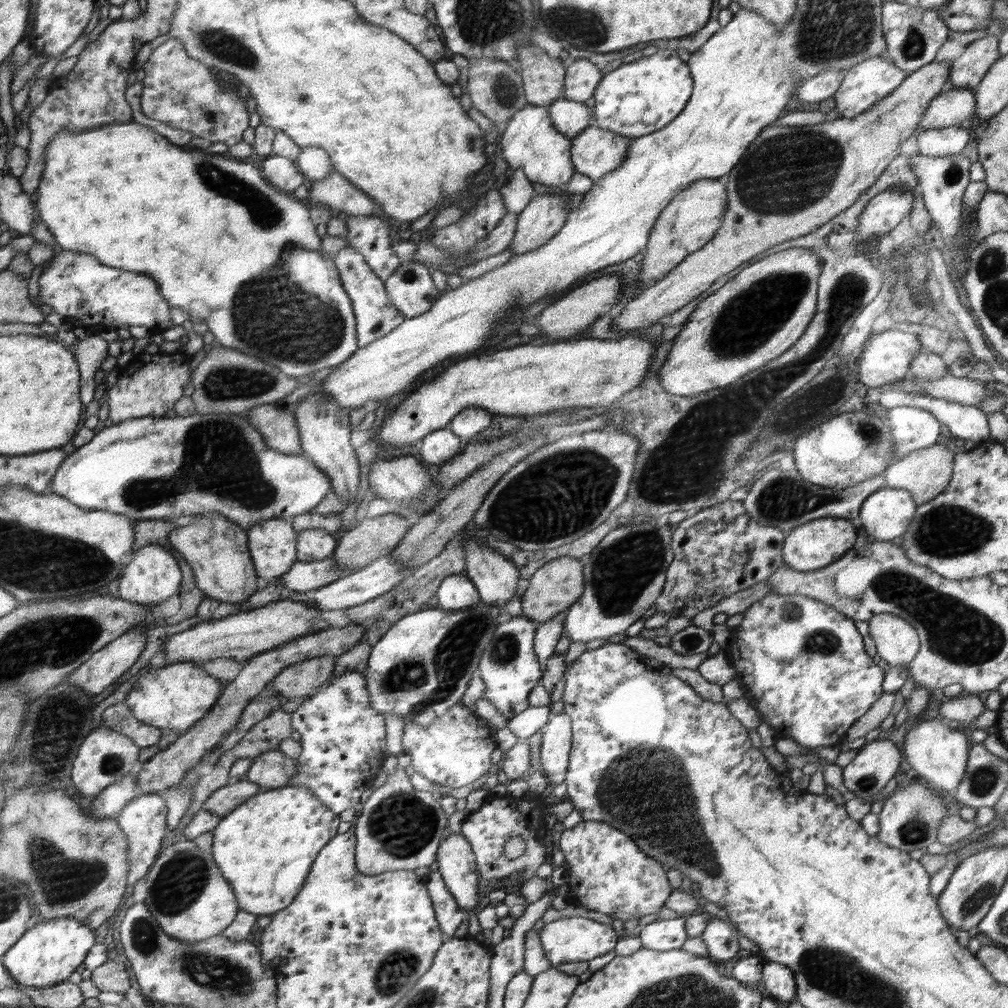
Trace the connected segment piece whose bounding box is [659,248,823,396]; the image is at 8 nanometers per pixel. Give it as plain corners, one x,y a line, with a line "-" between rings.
795,248
780,251
742,269
716,292
703,297
678,333
668,359
659,370
662,386
670,394
678,396
704,393
712,388
728,386
746,372
756,370
784,354
804,334
815,315
818,281
823,267
821,263
821,258
813,250

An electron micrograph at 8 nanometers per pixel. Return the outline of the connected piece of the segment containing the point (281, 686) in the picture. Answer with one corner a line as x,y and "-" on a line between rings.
333,655
319,656
287,666
273,678
270,688
288,699
308,697
333,676
335,659

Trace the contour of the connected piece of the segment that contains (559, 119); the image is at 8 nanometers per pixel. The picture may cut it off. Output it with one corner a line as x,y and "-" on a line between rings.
558,99
547,107
552,124
569,139
579,136
594,123
594,110
583,102

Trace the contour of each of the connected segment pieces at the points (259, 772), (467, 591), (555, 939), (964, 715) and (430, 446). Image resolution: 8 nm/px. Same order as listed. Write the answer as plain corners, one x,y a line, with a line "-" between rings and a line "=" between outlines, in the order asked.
269,750
253,759
246,779
269,790
290,784
295,774
297,759
290,758
278,750
=
464,574
452,575
444,579
435,595
438,607
452,611
474,606
480,600
477,586
=
560,918
556,922
546,924
539,932
539,938
544,950
544,957
550,961
552,967
560,962
578,962
578,960
592,960
600,954
612,951
618,942
612,925
600,924
588,918
=
975,695
951,697
940,705
940,715
950,720
957,720
970,728
970,723
986,710
985,702
=
448,428
439,429
422,439
420,456
424,464
437,466
456,458
464,445
465,441

